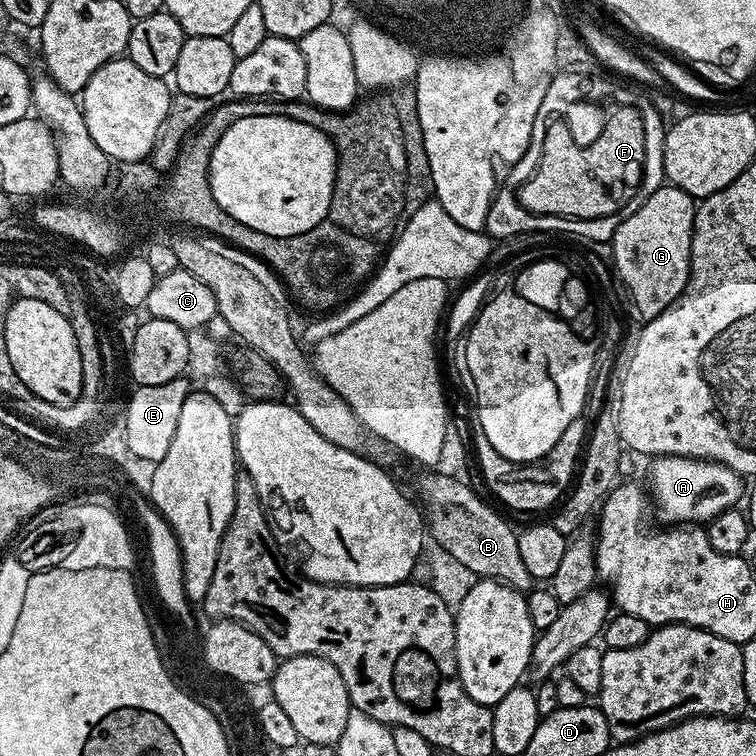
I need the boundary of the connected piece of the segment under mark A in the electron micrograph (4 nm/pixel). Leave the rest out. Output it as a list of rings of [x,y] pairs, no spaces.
[[[689,456],[655,457],[647,471],[646,480],[652,483],[650,500],[655,511],[657,508],[664,519],[661,521],[672,526],[703,525],[727,508],[737,507],[746,492],[745,481],[739,472],[730,470],[717,460],[695,460]]]

